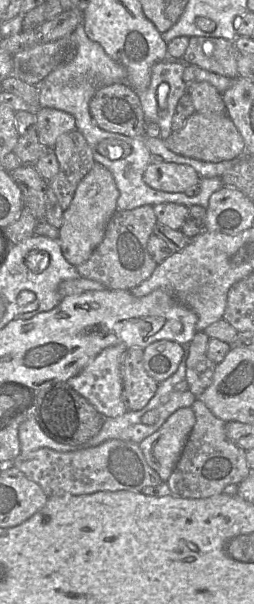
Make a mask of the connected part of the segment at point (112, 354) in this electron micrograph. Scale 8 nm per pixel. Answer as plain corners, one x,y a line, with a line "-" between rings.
124,345
105,348
79,374
66,381
106,418
118,417
128,410
123,401
121,377
122,356
127,349

